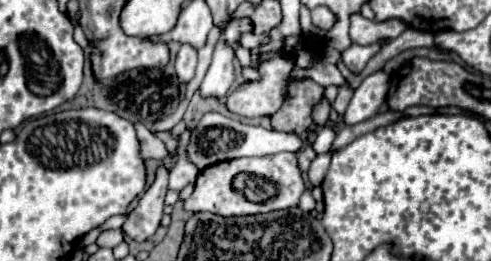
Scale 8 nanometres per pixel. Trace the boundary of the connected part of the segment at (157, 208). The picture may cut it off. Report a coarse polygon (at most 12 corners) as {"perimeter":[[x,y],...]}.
{"perimeter":[[167,170],[129,212],[123,232],[137,242],[151,238],[161,224]]}

